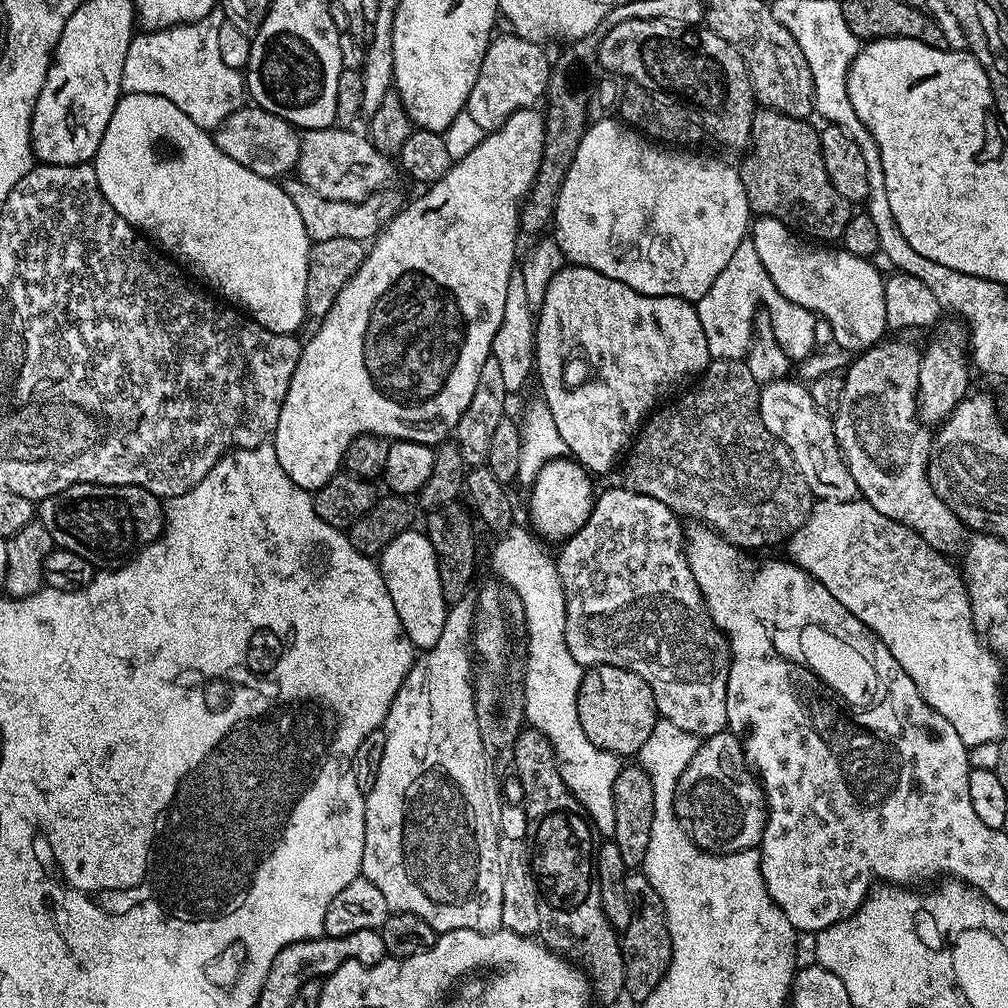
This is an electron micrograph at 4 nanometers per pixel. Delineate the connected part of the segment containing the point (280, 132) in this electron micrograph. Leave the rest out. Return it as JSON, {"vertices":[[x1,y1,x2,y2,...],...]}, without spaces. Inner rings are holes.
{"vertices":[[252,104,242,106,228,116,214,132,218,150,222,150,224,154,233,158,234,162,241,163,248,170,253,170,259,177,268,179,283,177,295,169,300,153,299,137,297,129,284,119]]}

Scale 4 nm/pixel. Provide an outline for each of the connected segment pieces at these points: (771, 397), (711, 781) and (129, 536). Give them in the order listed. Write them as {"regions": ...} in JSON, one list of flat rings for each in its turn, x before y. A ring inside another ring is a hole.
{"regions":[[[785,378,763,385,760,390,760,417,766,430,770,430,770,434,786,446,786,450,790,450,816,500,846,502,857,499,854,474,850,474,846,466,832,429,833,417,817,406,814,398,810,398,807,383,796,378]],[[725,730,707,737,700,749,690,758,686,770,680,775,676,787,676,814,686,825,692,841,706,852,723,854,741,852,756,848,764,833,766,805,764,790,760,787,751,767,746,766,744,746,741,737,731,730]],[[75,484,38,504,38,522,50,530,50,538,57,548,65,548,78,558,86,558,93,566,104,566,107,560,124,562,141,548,152,544,164,534,164,504,142,486,129,484]]]}

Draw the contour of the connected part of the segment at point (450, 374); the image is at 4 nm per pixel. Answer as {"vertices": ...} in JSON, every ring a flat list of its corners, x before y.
{"vertices":[[535,107,518,110,501,128,487,133,484,141,473,152,466,154,466,158,455,161,440,181,427,185,422,191,424,193,413,204,405,203,371,241,362,266,352,275,350,282,342,286,334,306,319,321,320,329,309,338,308,344,306,340,301,347,294,378,290,378,290,390,286,390,286,398,282,402,278,426,274,433,278,462,282,470,286,470,290,482,309,490,318,489,330,482,330,478,334,478,341,471,350,442,354,442,354,438,359,436,383,436,389,441,409,440,436,446,455,433,456,424,474,395,478,374,481,373,488,356,492,354,494,334,498,334,498,326,502,326,502,310,506,307,506,286,510,286,510,274,518,264,516,236,518,237,520,232,521,204,527,199,539,172,539,163,542,162,545,117,536,111]]}

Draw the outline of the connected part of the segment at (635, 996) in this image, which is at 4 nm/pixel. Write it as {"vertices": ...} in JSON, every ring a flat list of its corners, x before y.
{"vertices":[[640,870,629,871,624,878,624,885,626,886,626,898,630,902,632,911,630,926,623,928,620,936,620,949,624,955,624,969,626,970,624,991,627,999,642,1002,650,998,658,982,662,982,672,961,672,943,662,898,658,898,658,890,650,886,648,877]]}

